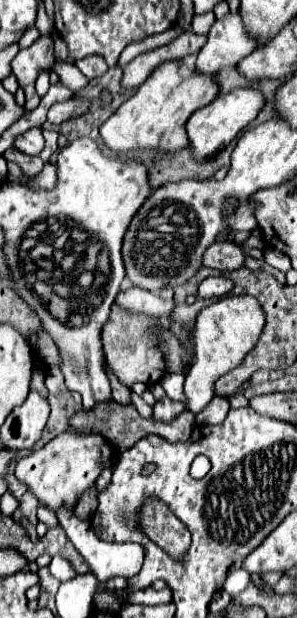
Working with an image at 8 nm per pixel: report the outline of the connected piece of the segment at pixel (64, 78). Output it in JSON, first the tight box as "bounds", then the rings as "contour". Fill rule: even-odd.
{"bounds":[51,60,89,92],"contour":[[[53,60],[53,66],[51,66],[51,70],[55,72],[55,74],[59,74],[59,78],[61,78],[61,82],[67,86],[67,88],[71,88],[73,92],[77,90],[77,88],[83,88],[89,80],[75,68],[75,64],[69,64],[69,62],[59,62],[59,60]]]}

